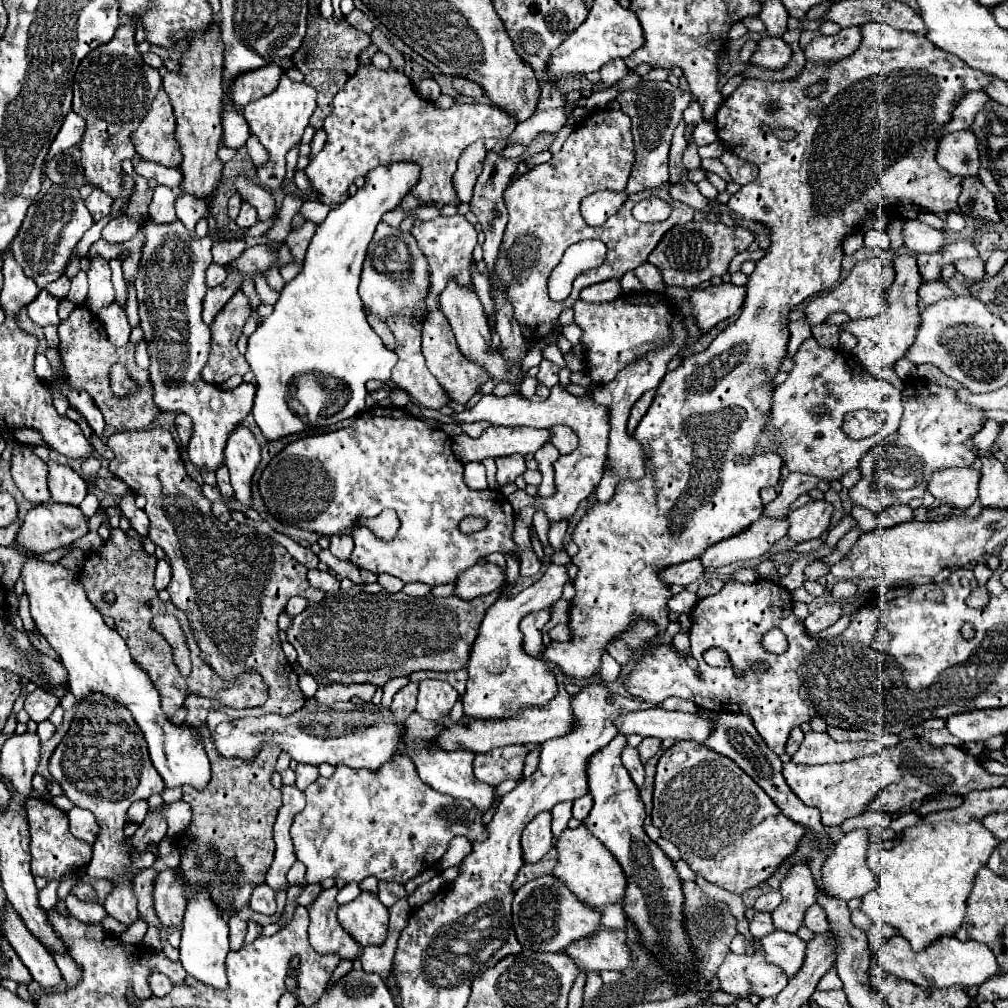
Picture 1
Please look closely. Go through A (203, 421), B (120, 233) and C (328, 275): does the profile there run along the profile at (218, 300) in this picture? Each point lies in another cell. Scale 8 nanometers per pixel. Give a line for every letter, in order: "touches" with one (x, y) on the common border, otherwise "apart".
A: touches (201, 309)
B: apart
C: apart

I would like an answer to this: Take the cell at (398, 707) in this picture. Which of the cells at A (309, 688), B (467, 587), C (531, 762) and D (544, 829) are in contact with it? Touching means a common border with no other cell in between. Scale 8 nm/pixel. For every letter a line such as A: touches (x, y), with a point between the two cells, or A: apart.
A: apart
B: apart
C: apart
D: apart

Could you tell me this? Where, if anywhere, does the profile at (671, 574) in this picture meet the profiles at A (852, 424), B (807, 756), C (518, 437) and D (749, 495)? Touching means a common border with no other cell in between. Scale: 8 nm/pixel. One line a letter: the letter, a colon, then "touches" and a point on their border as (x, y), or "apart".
A: apart
B: apart
C: apart
D: touches (671, 564)

